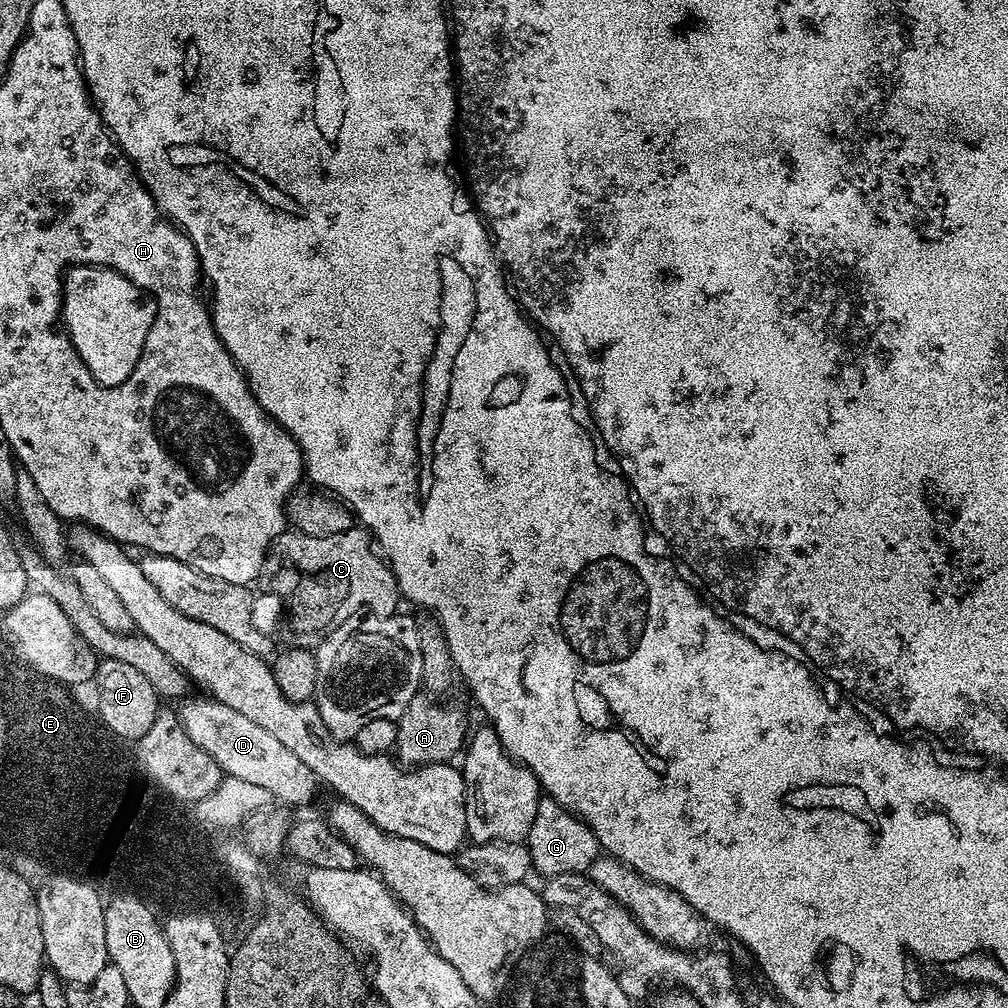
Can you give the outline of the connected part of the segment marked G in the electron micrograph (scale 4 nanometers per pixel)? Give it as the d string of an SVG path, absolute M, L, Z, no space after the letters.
M541 798L538 802L537 814L529 830L526 847L532 859L533 869L537 873L540 871L541 877L544 878L567 872L587 873L588 867L602 852L596 835L584 825L584 821L551 798Z

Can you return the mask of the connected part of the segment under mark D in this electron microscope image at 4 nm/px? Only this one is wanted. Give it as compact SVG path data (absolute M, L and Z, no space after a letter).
M188 698L178 708L178 719L184 732L206 754L218 762L221 773L233 776L237 780L262 786L281 805L308 804L318 789L318 781L312 771L297 758L290 754L270 730L258 726L258 722L250 722L246 714L238 714L238 710L230 710L230 706L219 704L211 698L192 700Z

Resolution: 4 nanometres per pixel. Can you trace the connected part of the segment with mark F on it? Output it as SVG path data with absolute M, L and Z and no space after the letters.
M102 658L97 663L95 677L94 704L98 706L98 718L104 728L115 737L139 740L153 725L154 718L160 709L160 695L145 676L134 666L118 659Z

